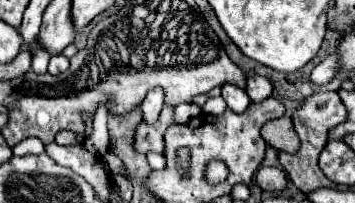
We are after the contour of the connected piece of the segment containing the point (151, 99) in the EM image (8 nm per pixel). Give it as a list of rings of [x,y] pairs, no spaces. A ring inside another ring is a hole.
[[[153,90],[145,96],[143,104],[141,104],[141,112],[143,112],[143,122],[145,124],[155,124],[157,116],[161,114],[163,108],[163,94],[161,90]]]

